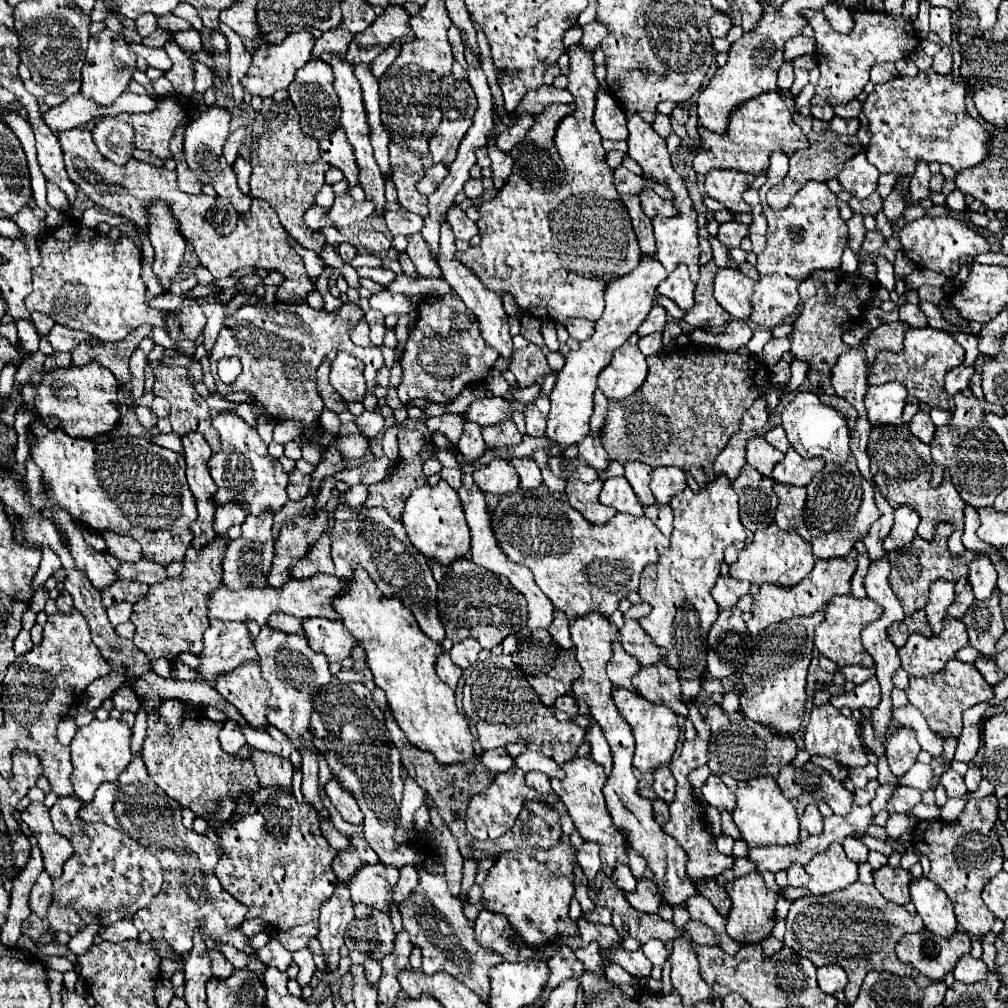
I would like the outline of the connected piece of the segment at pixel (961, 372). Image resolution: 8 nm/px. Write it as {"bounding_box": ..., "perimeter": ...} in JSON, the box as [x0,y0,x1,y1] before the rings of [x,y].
{"bounding_box":[945,366,975,396],"perimeter":[[[957,366],[955,370],[951,370],[945,376],[945,392],[949,396],[955,396],[957,392],[963,392],[965,388],[969,388],[969,380],[973,376],[975,368],[967,368],[967,366]]]}

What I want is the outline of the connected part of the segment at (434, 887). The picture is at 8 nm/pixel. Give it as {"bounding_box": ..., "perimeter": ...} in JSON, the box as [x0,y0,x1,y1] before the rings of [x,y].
{"bounding_box":[397,866,503,1002],"perimeter":[[[415,866],[419,872],[419,884],[415,886],[413,894],[399,902],[397,908],[403,918],[403,928],[411,936],[411,942],[421,948],[423,952],[423,972],[435,974],[439,970],[455,976],[459,982],[463,982],[467,988],[471,988],[483,1002],[489,998],[489,968],[503,962],[501,954],[495,950],[483,948],[475,940],[473,922],[463,914],[461,900],[455,898],[447,890],[445,876],[429,874],[423,866]]]}

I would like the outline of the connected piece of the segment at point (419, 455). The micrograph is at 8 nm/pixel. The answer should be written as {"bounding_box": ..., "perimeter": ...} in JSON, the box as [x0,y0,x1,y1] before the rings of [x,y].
{"bounding_box":[365,430,433,520],"perimeter":[[[399,430],[397,434],[397,440],[399,440],[399,460],[393,464],[393,474],[389,478],[385,478],[383,482],[379,484],[373,484],[367,488],[367,500],[365,500],[365,506],[367,508],[373,508],[373,506],[383,506],[385,510],[389,510],[389,514],[397,520],[401,520],[401,514],[403,514],[403,508],[405,508],[405,502],[409,498],[409,494],[427,484],[427,476],[423,474],[423,462],[429,460],[433,456],[431,450],[423,452],[425,446],[431,444],[429,438],[425,438],[423,432],[419,430]]]}

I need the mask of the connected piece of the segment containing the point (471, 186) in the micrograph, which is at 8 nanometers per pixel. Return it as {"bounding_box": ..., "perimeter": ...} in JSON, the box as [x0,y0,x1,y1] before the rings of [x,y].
{"bounding_box":[463,178,483,200],"perimeter":[[[477,178],[477,180],[467,180],[467,184],[465,184],[465,188],[463,188],[463,192],[465,192],[465,196],[469,198],[469,200],[475,200],[475,198],[479,198],[481,194],[483,194],[483,186],[481,186],[481,178]]]}

